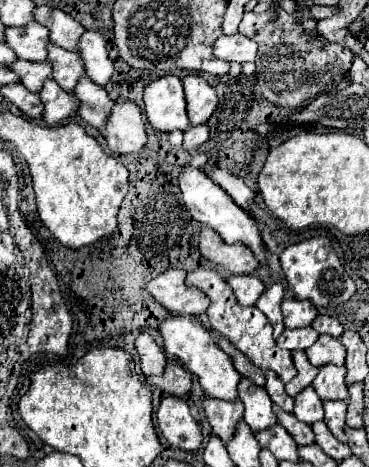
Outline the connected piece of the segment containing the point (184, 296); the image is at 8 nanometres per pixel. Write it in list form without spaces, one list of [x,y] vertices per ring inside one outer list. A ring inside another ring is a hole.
[[[170,268],[156,276],[154,280],[150,280],[146,288],[168,312],[198,316],[208,308],[210,298],[202,290],[186,286],[184,278],[186,278],[184,270]]]

